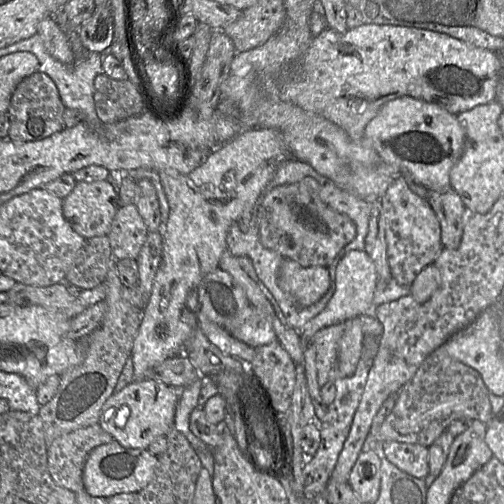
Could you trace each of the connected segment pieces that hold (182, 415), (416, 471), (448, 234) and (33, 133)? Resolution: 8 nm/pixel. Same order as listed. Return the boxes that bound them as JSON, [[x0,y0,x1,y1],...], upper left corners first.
[[173,376,208,450],[383,441,429,479],[426,189,468,249],[7,71,65,141]]

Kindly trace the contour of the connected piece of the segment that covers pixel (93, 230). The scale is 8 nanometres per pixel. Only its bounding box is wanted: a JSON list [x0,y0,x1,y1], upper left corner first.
[62,179,118,239]

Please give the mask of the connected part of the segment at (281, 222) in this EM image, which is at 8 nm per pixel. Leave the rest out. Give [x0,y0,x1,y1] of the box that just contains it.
[257,177,356,267]

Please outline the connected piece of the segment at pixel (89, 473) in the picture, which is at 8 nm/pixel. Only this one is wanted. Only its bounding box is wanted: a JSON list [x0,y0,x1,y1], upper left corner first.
[83,441,158,498]

